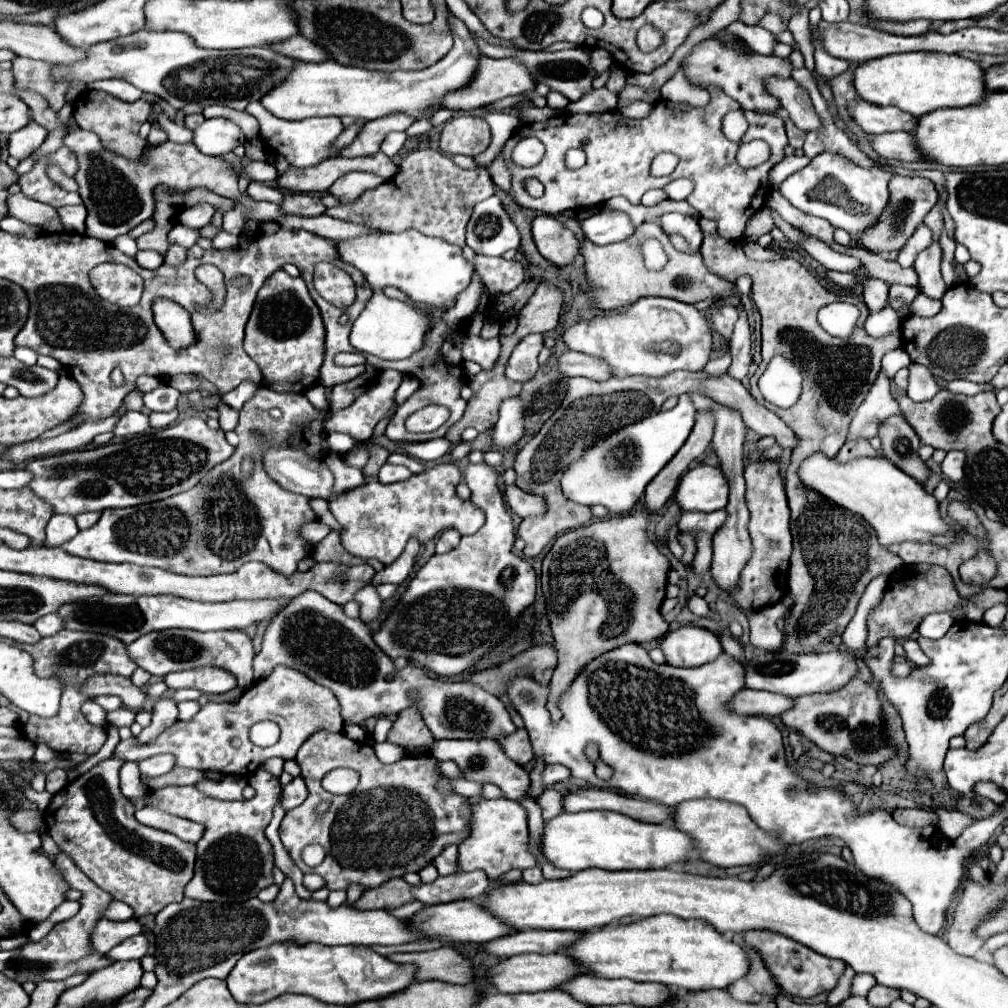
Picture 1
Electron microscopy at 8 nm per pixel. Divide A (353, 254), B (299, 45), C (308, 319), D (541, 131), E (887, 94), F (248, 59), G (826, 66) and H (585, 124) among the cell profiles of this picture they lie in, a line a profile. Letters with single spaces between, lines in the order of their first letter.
A
B
C
D H
E
F
G

